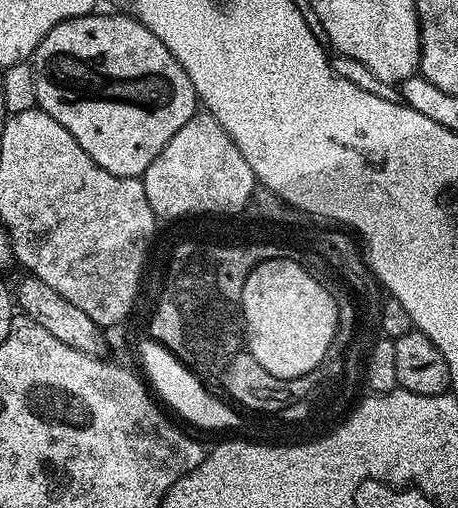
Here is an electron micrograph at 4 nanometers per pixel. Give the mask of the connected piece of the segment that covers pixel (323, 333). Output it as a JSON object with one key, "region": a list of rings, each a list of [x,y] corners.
{"region":[[[270,257],[266,266],[255,271],[250,283],[247,283],[246,306],[251,326],[253,356],[273,377],[291,379],[308,374],[325,358],[330,343],[337,338],[338,305],[332,292],[319,284],[316,277],[311,276],[306,268],[293,260]]]}

